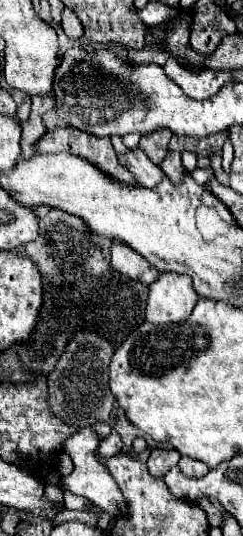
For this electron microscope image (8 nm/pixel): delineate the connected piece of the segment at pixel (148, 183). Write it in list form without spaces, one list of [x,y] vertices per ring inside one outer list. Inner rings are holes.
[[[141,149],[119,155],[119,161],[123,163],[123,167],[133,171],[133,175],[141,187],[155,187],[165,177],[161,167],[157,167]]]

